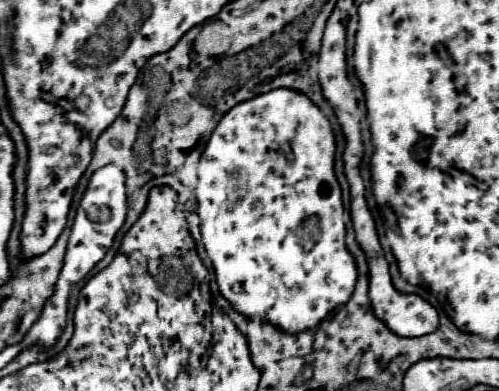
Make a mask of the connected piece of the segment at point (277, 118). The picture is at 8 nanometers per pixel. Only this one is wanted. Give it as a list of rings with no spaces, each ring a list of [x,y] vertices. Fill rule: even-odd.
[[[275,89],[275,91],[269,91],[269,93],[263,93],[263,95],[257,95],[257,97],[253,97],[253,99],[249,99],[249,101],[243,101],[243,103],[239,103],[239,105],[235,105],[231,111],[227,111],[227,115],[223,115],[223,119],[219,121],[219,125],[215,127],[215,131],[213,131],[213,135],[211,135],[211,139],[209,139],[209,143],[207,143],[207,147],[205,147],[205,151],[203,151],[203,155],[201,155],[201,159],[199,159],[199,183],[195,183],[195,187],[187,187],[192,190],[191,197],[187,200],[195,201],[197,204],[197,210],[194,211],[199,216],[199,229],[201,233],[201,243],[205,248],[207,253],[207,257],[209,257],[216,277],[216,285],[217,288],[211,288],[212,293],[214,294],[212,297],[214,302],[218,305],[217,301],[215,301],[215,291],[221,295],[221,297],[225,297],[233,307],[235,307],[235,311],[239,311],[241,315],[245,315],[245,317],[255,317],[255,319],[259,319],[259,321],[265,321],[265,323],[269,323],[269,325],[273,325],[273,327],[277,327],[277,329],[281,329],[283,333],[289,333],[289,335],[295,335],[295,333],[301,333],[301,331],[307,331],[307,329],[313,329],[313,327],[317,327],[321,321],[327,321],[339,307],[343,307],[347,301],[349,301],[349,297],[351,297],[351,293],[353,293],[353,289],[355,289],[355,281],[357,281],[357,267],[355,267],[355,259],[353,259],[353,255],[345,249],[345,221],[343,221],[343,201],[341,201],[341,187],[339,187],[339,183],[337,183],[337,179],[335,179],[335,173],[333,173],[333,165],[335,165],[335,137],[333,137],[333,131],[331,131],[331,125],[329,125],[329,121],[327,121],[327,117],[319,111],[319,107],[317,105],[313,105],[303,93],[297,93],[297,91],[291,91],[291,89]],[[287,145],[289,145],[289,149],[291,149],[291,153],[293,153],[293,157],[289,157],[287,153],[285,153],[285,149],[287,149]]]

